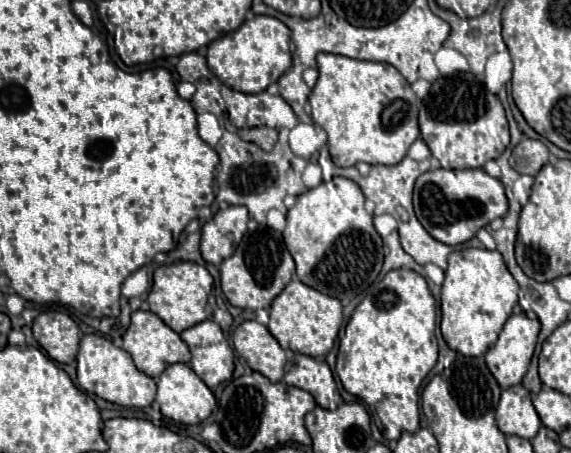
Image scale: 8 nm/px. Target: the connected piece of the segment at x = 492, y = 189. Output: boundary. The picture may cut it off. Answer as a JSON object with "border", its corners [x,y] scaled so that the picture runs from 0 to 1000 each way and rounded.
{"border":[[[835,371],[835,375],[751,375],[744,384],[737,384],[727,402],[727,428],[723,428],[723,450],[727,450],[727,472],[734,481],[734,490],[741,494],[741,503],[769,534],[776,539],[811,539],[821,525],[828,525],[835,517],[839,503],[853,499],[863,481],[884,477],[888,468],[888,437],[884,437],[884,415],[881,406],[856,389],[849,375]]]}

